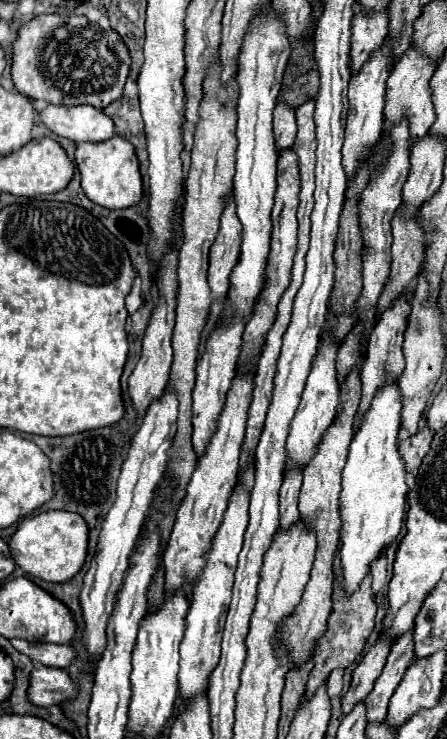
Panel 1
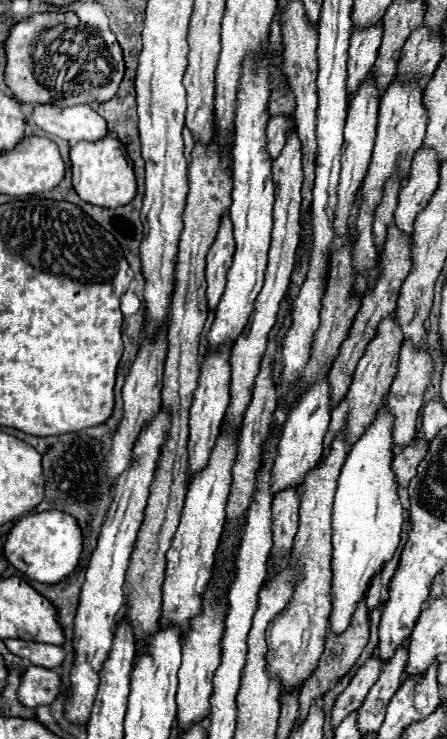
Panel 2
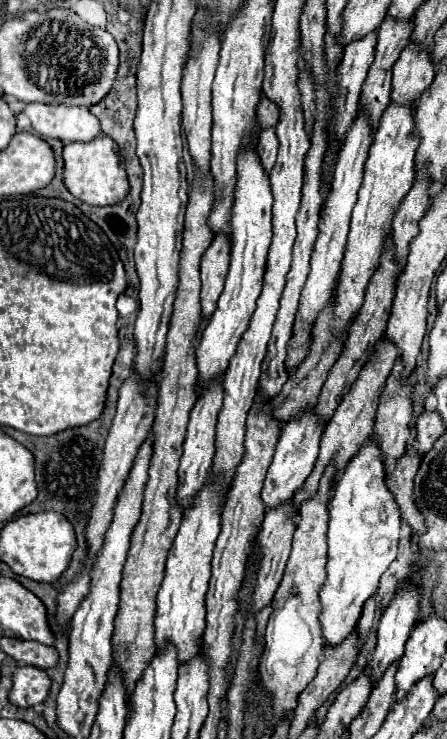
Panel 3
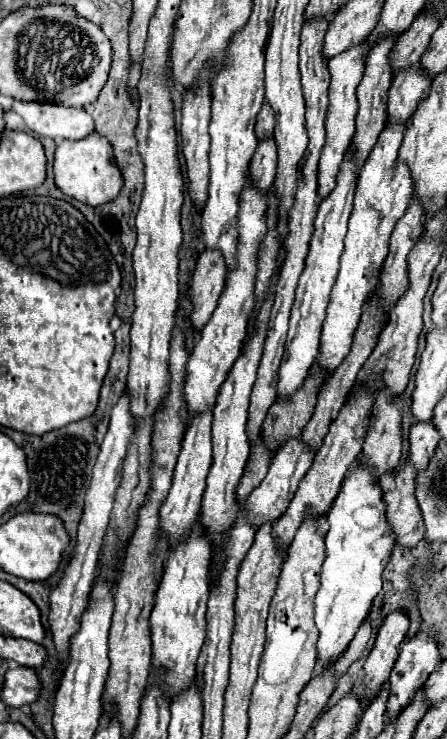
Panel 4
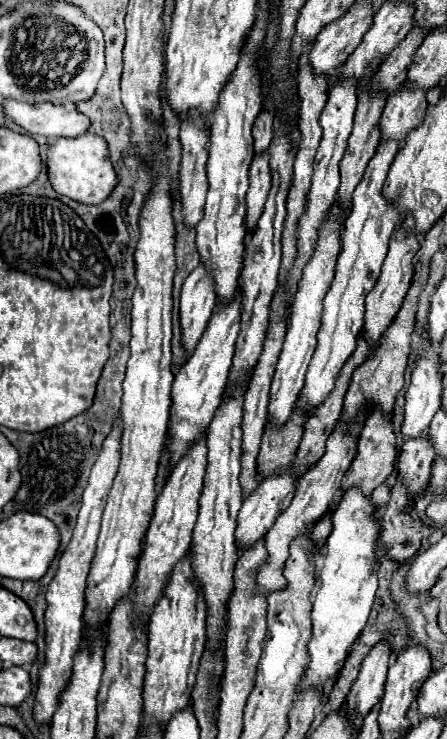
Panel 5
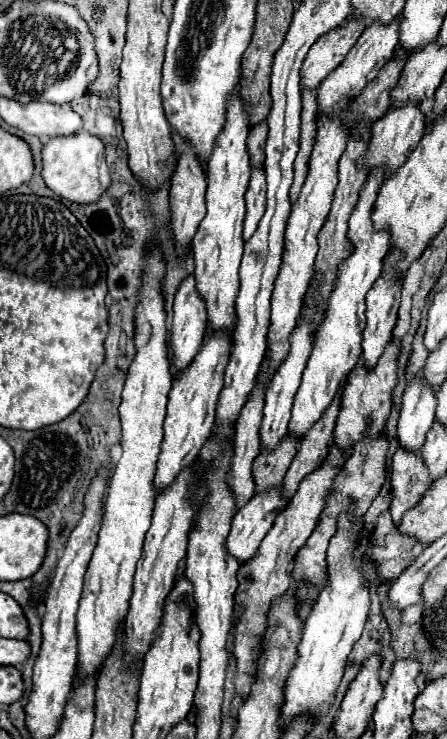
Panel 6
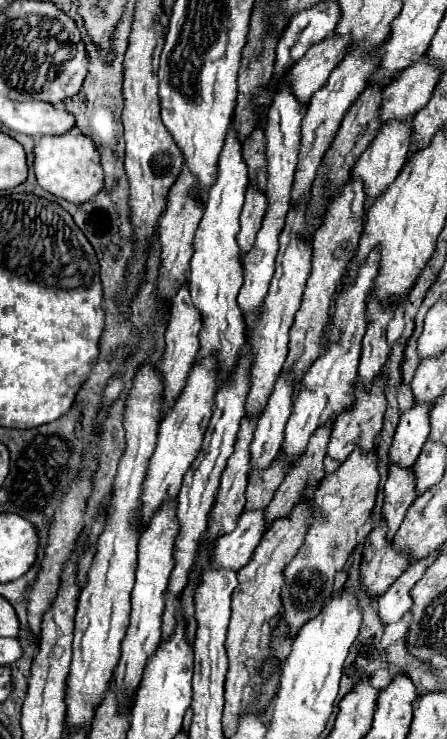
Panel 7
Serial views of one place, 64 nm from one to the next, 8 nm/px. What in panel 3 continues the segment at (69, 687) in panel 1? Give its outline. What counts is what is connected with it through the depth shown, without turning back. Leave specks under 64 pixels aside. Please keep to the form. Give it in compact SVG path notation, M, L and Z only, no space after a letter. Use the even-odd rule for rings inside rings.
M22 666L14 672L14 686L10 690L12 704L20 708L36 708L50 696L50 676L34 666Z

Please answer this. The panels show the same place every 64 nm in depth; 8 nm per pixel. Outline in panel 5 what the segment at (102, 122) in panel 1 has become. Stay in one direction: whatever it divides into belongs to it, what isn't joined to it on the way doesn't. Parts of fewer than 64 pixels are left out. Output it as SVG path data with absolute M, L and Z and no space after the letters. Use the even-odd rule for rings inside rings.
M6 100L4 110L26 132L46 138L78 138L90 128L90 118L76 108L68 110L58 104L26 104L18 100Z

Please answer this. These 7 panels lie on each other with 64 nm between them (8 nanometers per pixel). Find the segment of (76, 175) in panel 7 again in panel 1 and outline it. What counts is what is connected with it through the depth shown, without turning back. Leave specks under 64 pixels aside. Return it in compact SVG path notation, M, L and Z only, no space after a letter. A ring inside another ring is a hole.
M114 136L112 140L104 142L82 142L76 148L76 166L82 176L82 188L86 196L110 210L122 210L136 206L144 196L142 186L142 174L140 174L140 162L136 156L136 148L128 144L126 138Z

